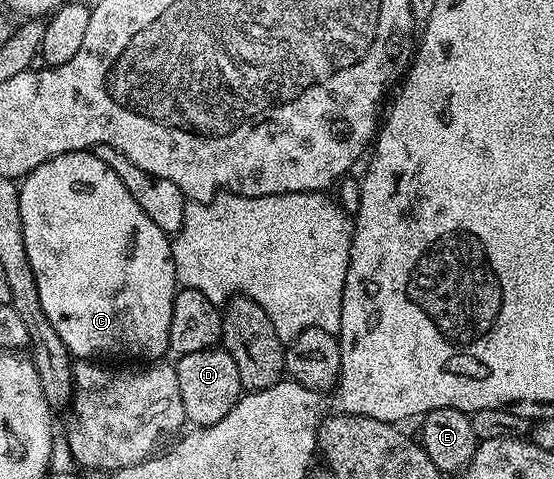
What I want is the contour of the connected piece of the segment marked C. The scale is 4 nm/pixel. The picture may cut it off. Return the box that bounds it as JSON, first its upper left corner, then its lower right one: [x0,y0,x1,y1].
[18,150,177,361]

